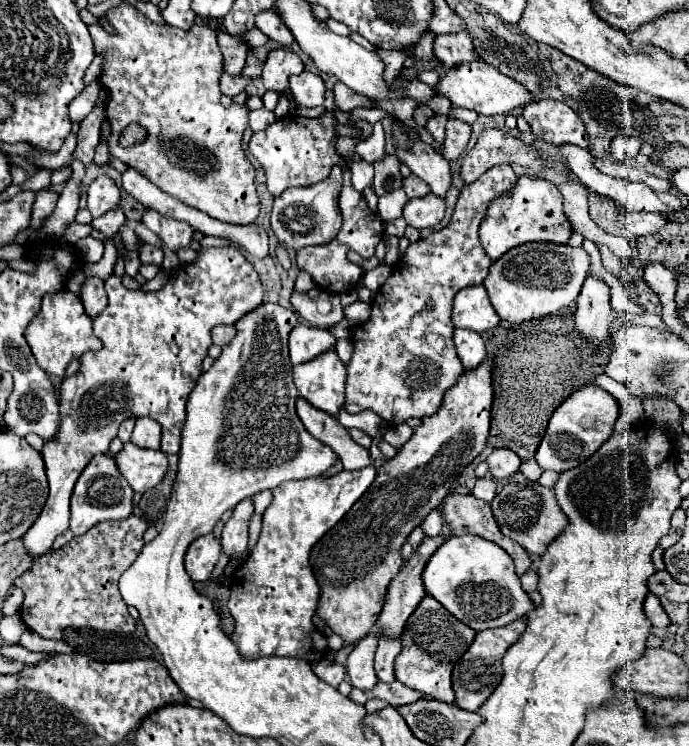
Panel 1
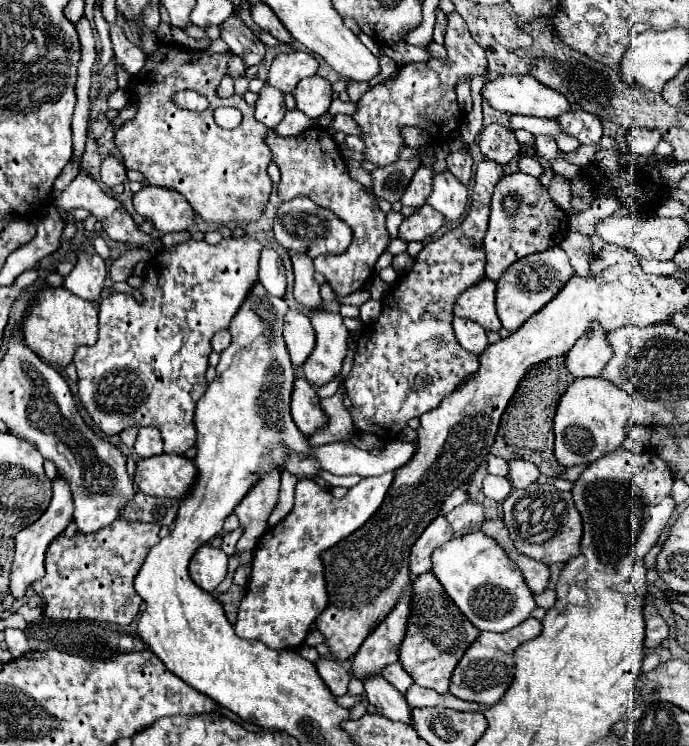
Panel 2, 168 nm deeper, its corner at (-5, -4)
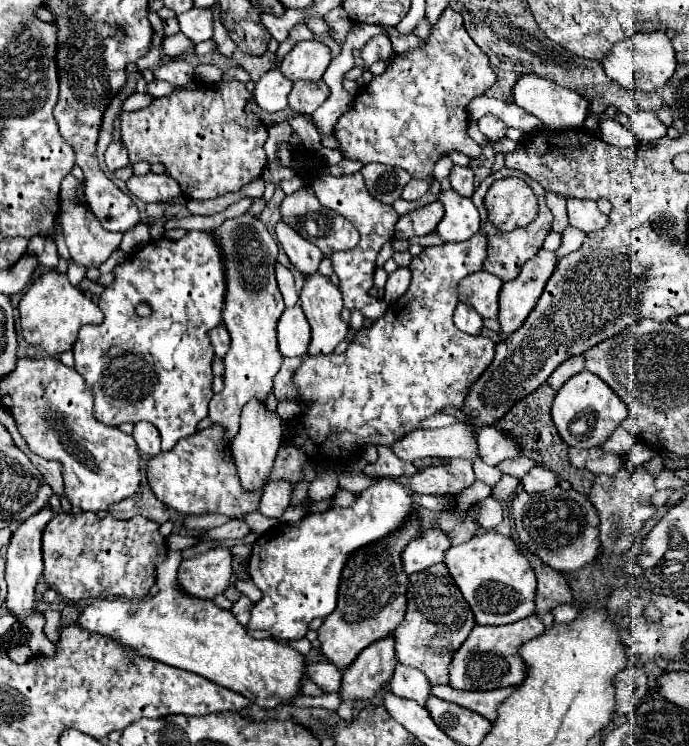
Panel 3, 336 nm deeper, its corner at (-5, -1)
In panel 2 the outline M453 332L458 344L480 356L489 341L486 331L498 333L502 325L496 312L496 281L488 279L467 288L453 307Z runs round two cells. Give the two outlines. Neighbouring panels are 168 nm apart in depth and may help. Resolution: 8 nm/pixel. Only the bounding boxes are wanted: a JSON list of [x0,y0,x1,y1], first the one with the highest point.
[[452,277,502,333],[452,317,490,356]]

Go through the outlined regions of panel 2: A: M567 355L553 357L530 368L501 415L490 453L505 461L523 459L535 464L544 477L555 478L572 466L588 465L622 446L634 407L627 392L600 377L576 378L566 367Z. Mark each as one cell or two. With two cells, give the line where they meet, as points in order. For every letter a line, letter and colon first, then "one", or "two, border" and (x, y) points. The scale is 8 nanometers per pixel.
A: two, border (576, 379), (560, 396), (552, 418), (553, 455), (565, 469)

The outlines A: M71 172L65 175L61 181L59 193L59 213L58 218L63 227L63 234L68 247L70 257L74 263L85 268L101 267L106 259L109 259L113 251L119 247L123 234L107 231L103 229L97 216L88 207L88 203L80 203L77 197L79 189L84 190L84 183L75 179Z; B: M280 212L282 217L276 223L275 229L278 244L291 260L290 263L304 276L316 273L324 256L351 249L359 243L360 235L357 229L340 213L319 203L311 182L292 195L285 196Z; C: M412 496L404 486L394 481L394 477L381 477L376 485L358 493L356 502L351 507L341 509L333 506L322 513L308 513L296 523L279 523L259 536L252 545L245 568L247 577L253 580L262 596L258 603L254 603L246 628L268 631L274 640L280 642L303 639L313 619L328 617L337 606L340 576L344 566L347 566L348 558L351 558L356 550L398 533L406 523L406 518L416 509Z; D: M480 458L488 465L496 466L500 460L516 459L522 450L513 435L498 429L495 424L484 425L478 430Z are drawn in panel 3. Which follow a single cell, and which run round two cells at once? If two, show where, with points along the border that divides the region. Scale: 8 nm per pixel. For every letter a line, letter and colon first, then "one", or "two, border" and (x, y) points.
A: one
B: two, border (281, 220), (314, 244), (324, 255)
C: one
D: one

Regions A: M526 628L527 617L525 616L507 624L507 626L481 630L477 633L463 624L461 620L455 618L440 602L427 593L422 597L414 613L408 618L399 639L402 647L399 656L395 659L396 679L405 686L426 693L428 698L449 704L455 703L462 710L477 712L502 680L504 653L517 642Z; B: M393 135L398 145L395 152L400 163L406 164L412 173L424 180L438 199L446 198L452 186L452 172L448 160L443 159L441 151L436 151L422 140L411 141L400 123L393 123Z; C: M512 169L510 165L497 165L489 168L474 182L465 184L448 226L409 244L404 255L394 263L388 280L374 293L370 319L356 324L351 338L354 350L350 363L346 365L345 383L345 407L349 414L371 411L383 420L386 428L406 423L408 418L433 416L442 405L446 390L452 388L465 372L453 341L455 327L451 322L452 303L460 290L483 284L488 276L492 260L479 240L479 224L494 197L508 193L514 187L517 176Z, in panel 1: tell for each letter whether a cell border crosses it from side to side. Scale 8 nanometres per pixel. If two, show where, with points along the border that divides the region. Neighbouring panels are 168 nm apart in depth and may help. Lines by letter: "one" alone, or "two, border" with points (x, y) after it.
A: two, border (477, 633), (451, 669), (450, 680), (455, 702)
B: one
C: one

